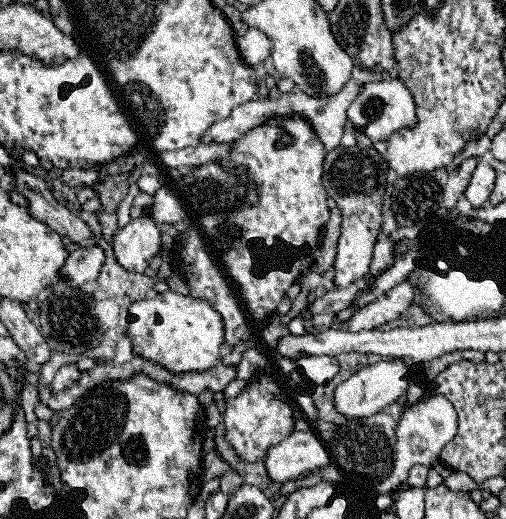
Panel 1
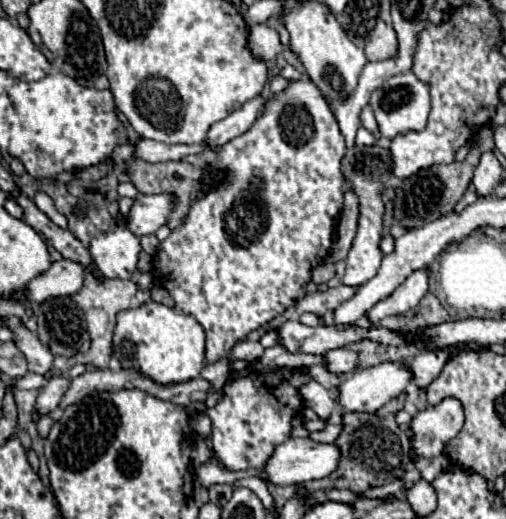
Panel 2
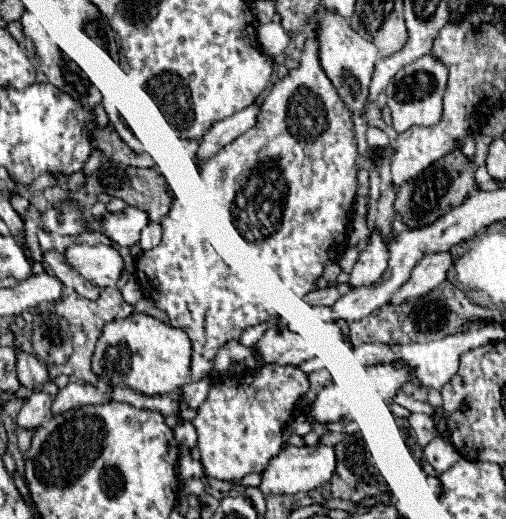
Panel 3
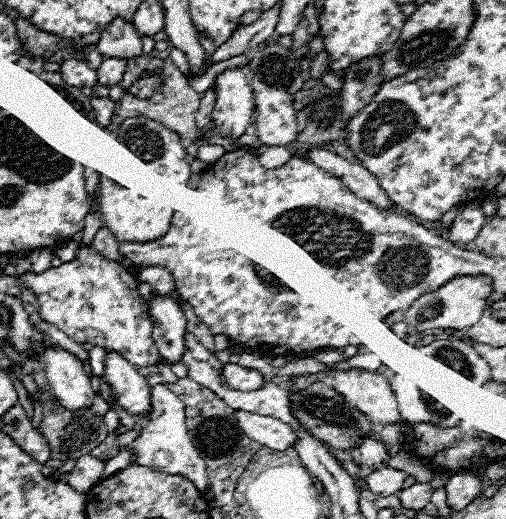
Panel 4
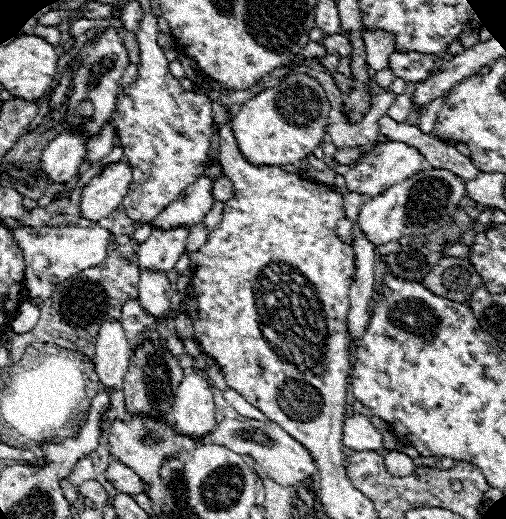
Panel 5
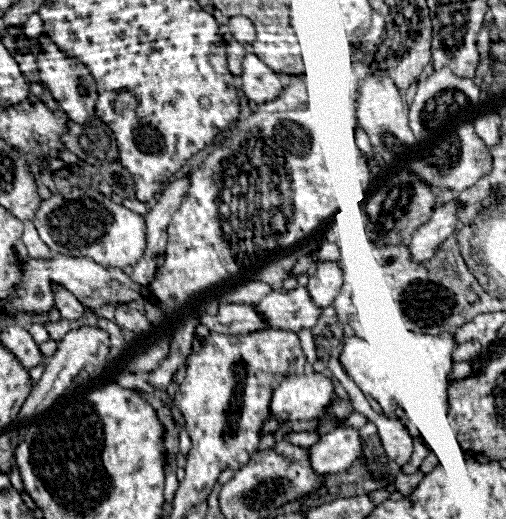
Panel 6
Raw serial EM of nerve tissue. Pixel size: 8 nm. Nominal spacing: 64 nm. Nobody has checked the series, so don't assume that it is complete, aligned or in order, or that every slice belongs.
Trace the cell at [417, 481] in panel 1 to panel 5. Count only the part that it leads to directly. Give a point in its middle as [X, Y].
[3, 202]

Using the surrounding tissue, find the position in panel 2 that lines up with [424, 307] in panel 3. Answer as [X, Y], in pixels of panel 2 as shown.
[410, 316]

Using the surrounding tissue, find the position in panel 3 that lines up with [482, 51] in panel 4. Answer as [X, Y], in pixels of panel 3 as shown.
[116, 1]

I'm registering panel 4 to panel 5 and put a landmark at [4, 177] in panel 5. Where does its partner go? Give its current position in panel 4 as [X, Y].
[68, 457]

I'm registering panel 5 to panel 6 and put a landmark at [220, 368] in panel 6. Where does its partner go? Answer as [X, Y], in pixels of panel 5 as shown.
[185, 150]

